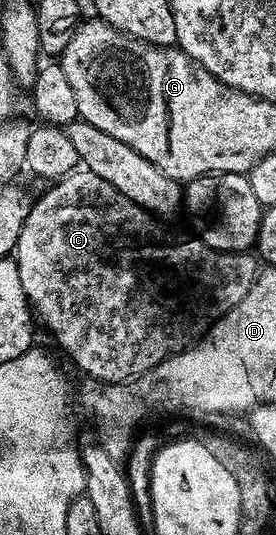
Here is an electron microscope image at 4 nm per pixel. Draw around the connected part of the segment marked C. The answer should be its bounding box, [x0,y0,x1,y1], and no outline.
[16,167,260,383]

